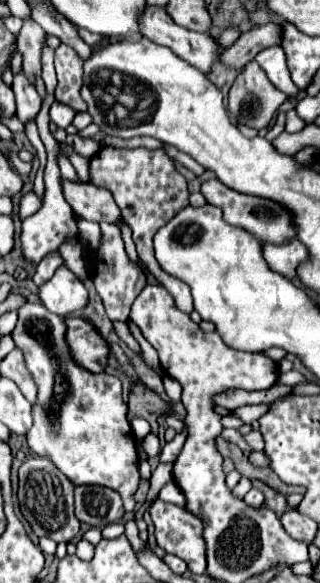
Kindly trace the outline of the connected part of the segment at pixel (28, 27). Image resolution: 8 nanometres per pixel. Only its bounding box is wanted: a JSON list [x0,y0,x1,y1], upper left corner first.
[17,20,45,82]

